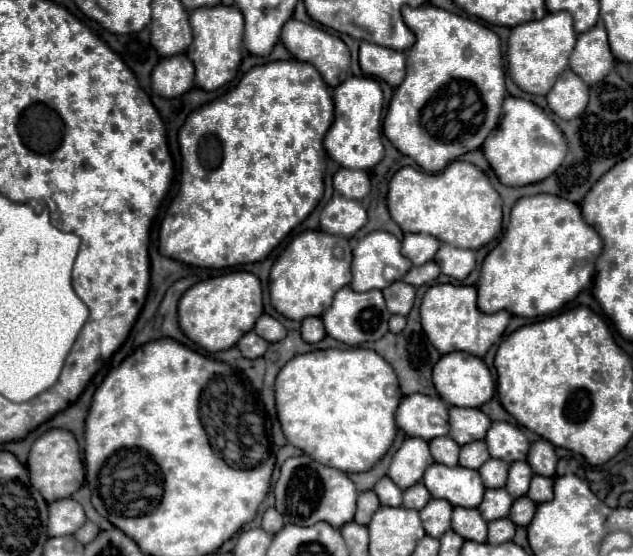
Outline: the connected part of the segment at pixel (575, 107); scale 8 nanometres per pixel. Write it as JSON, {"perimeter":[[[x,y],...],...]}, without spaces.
{"perimeter":[[[569,68],[557,78],[555,86],[547,94],[547,104],[551,112],[555,112],[563,120],[579,116],[585,110],[587,102],[589,102],[587,84]]]}

